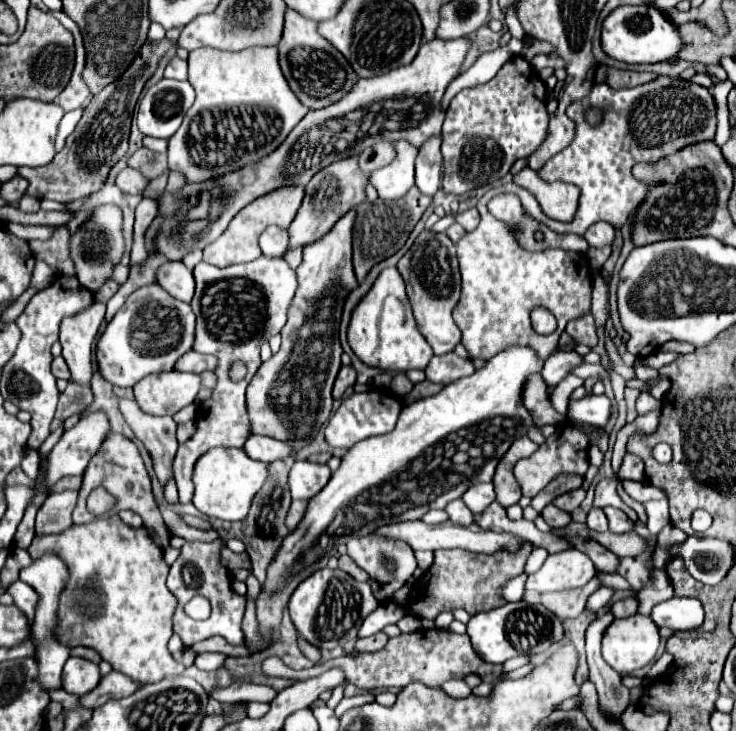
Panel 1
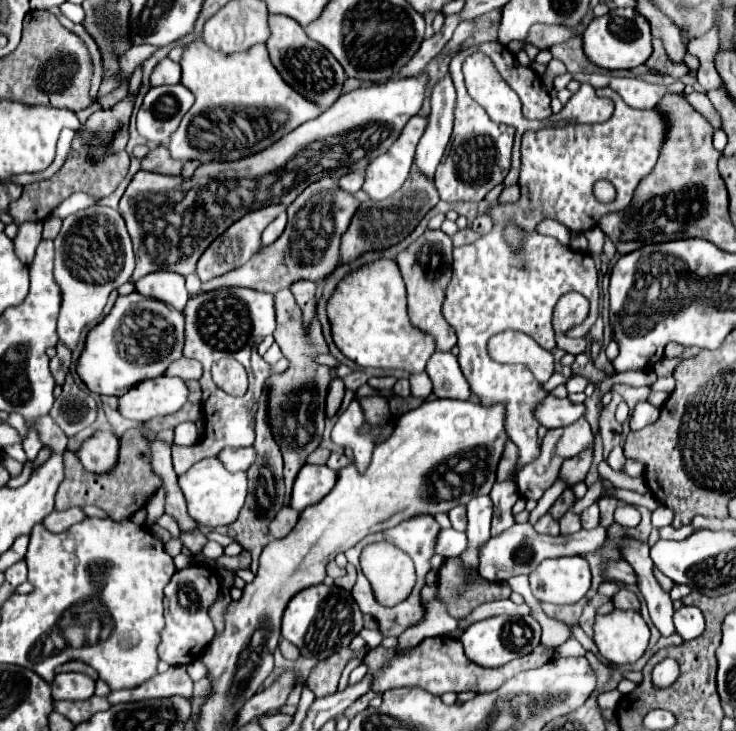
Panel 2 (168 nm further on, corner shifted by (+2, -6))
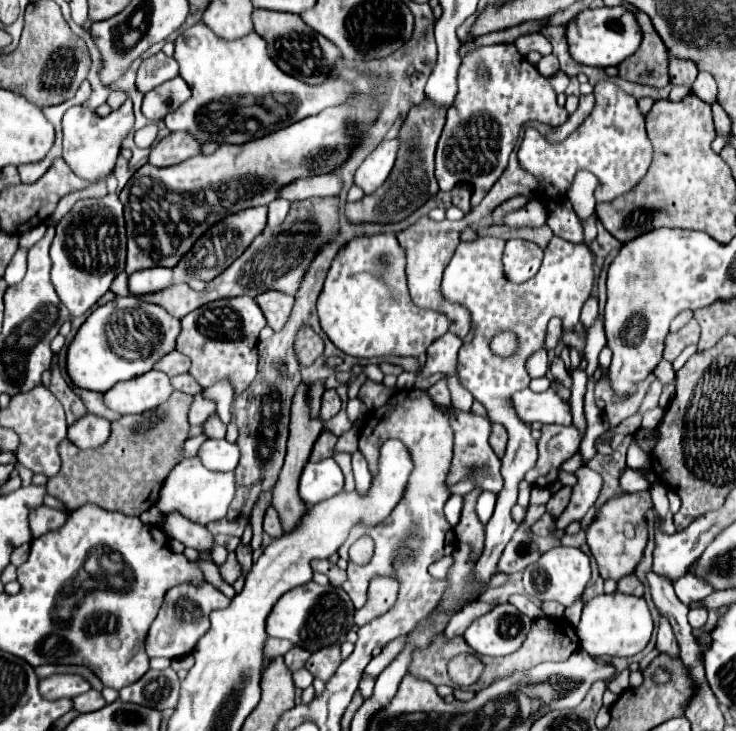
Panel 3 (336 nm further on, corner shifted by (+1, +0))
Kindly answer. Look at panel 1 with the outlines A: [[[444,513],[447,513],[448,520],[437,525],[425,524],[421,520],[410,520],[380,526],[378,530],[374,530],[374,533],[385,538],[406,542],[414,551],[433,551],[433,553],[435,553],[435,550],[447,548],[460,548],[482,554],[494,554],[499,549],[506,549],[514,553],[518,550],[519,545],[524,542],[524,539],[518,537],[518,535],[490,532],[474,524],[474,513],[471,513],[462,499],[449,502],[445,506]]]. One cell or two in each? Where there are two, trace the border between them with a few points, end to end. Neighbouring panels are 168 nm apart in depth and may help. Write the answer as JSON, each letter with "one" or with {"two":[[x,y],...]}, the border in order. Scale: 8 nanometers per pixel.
{"A":{"two":[[448,520],[462,525],[473,523]]}}

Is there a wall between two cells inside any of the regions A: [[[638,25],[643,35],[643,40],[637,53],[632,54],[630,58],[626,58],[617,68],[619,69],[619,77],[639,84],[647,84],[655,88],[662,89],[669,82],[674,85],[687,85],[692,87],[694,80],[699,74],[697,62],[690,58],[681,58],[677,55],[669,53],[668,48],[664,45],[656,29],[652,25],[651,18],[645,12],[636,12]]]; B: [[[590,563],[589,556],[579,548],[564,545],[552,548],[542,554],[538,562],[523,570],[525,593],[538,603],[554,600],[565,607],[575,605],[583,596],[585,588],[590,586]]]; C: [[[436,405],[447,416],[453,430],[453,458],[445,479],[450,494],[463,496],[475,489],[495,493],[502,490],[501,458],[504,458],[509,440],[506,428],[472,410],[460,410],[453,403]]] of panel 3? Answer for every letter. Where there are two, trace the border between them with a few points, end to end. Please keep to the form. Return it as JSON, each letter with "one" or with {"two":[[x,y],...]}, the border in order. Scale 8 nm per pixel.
{"A":{"two":[[669,53],[666,56],[666,60],[671,81]]},"B":"one","C":{"two":[[493,423],[488,441],[493,452],[500,459]]}}

